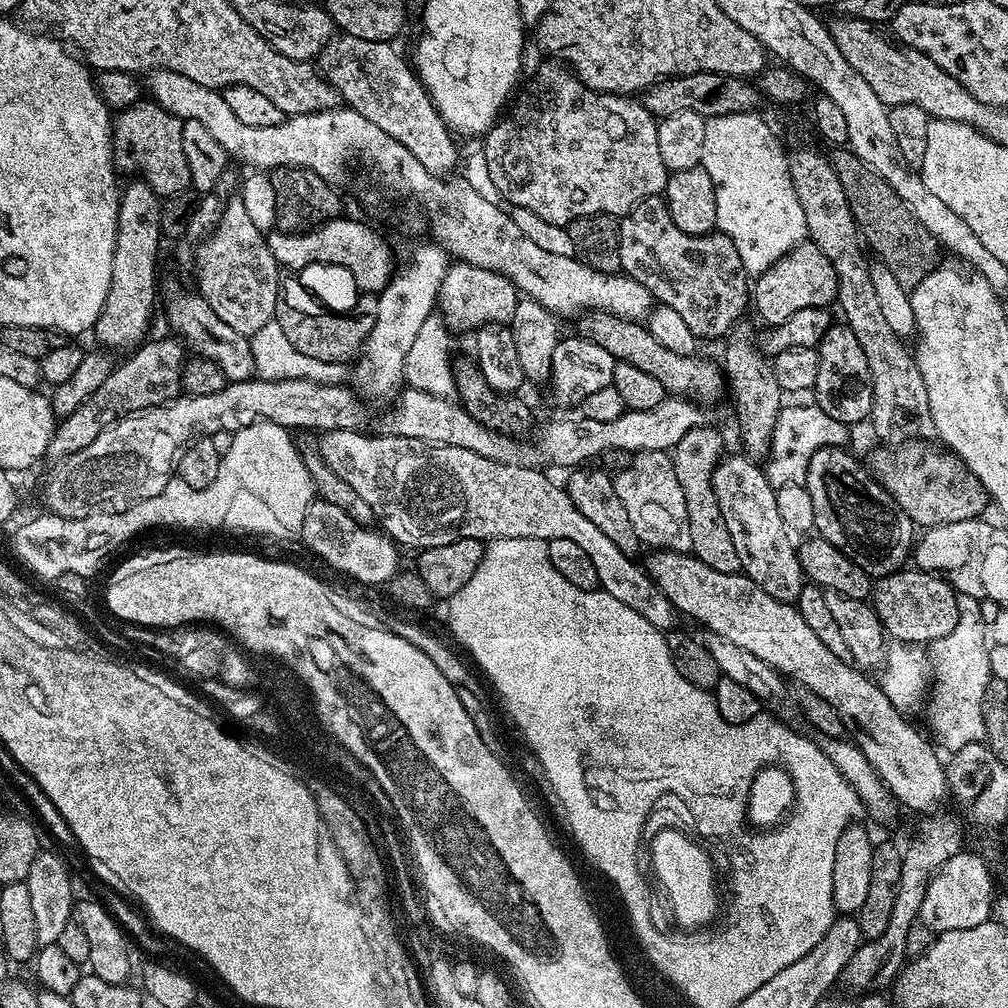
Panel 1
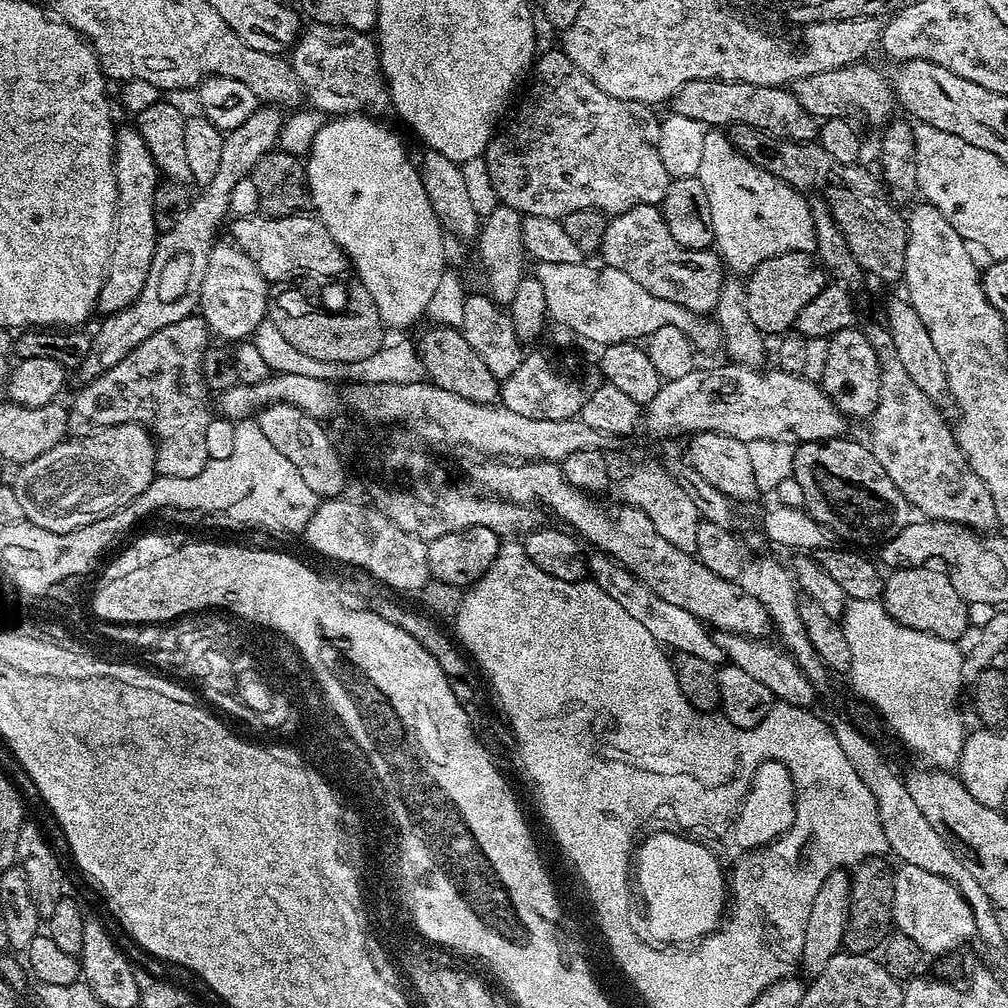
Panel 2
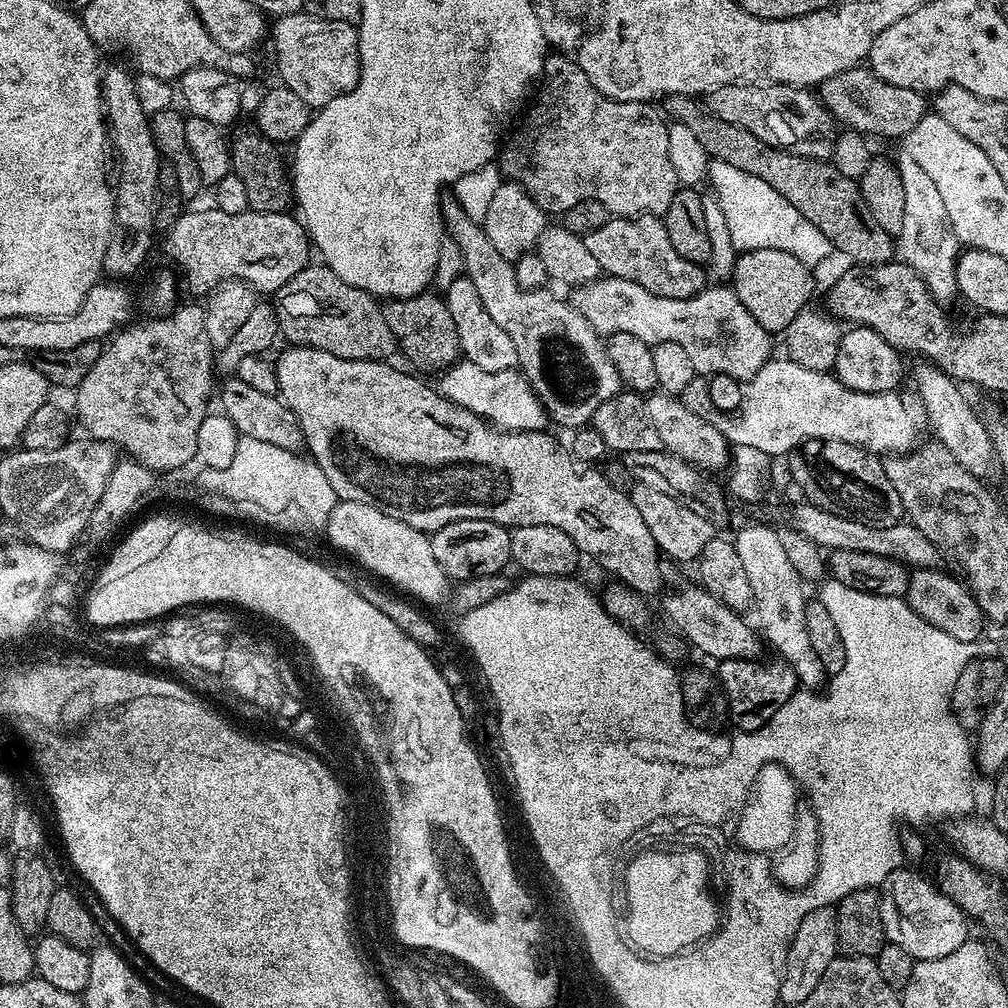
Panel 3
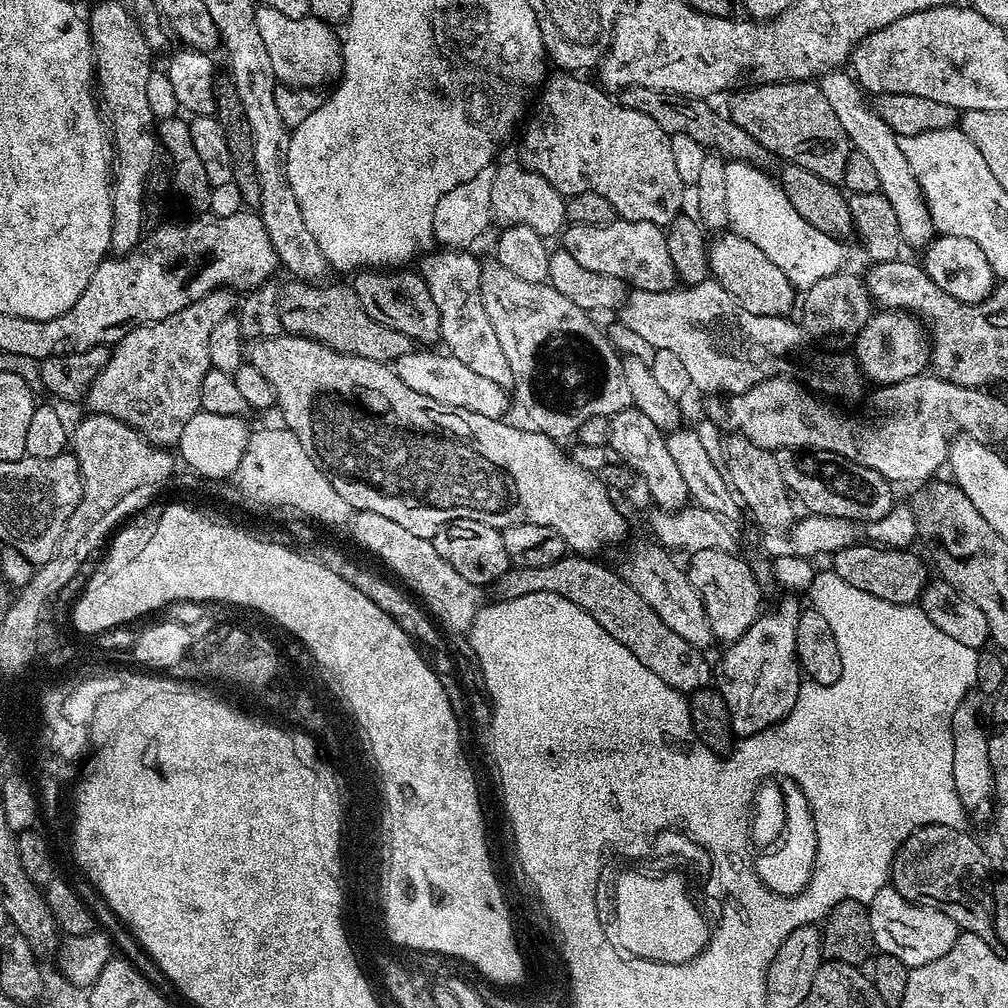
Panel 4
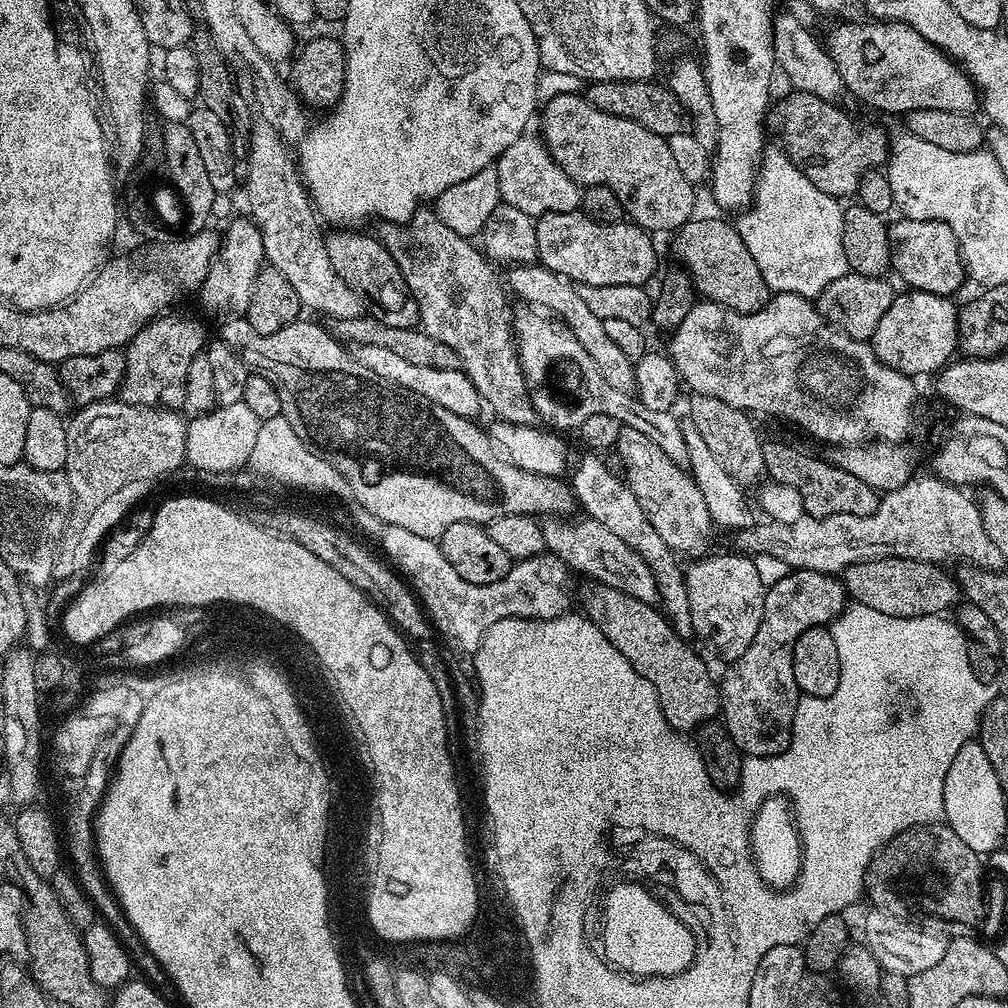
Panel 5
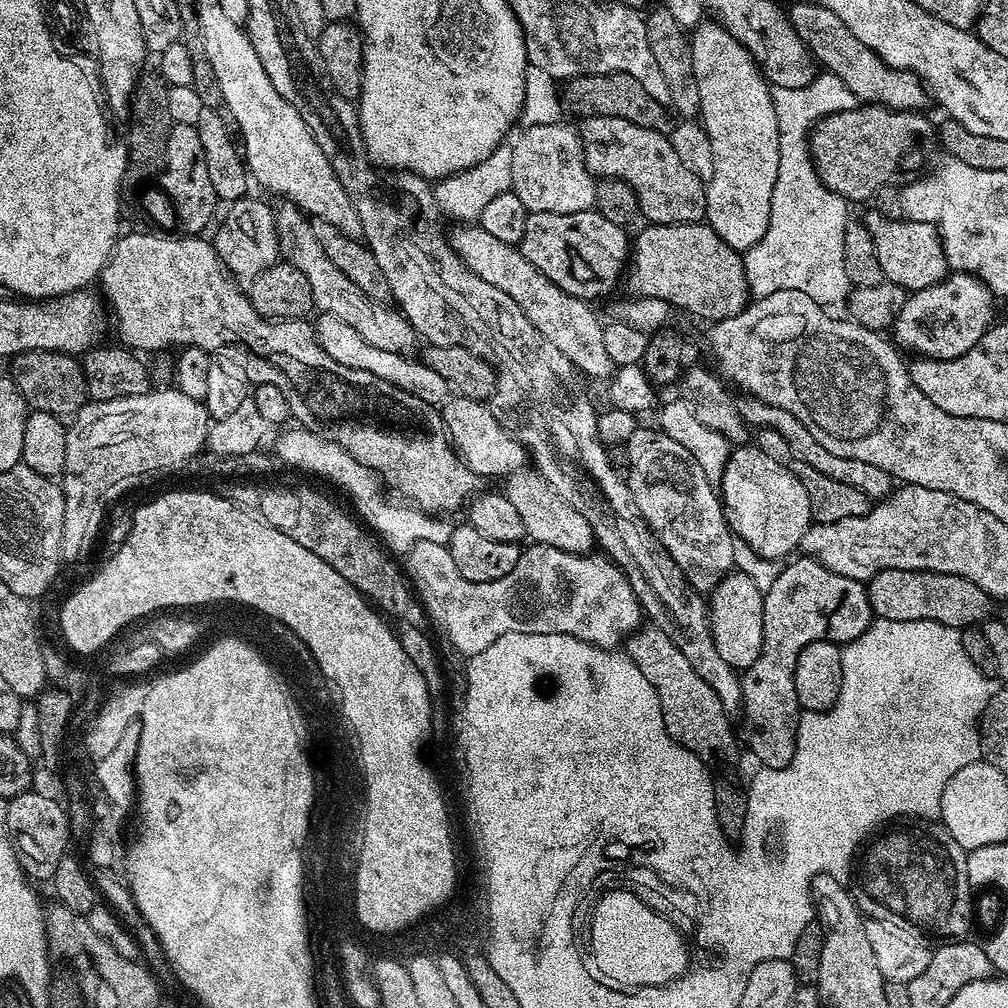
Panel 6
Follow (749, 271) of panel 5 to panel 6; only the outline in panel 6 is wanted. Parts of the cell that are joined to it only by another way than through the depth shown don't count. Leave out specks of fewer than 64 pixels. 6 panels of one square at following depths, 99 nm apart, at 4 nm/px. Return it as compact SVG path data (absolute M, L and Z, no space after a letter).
M706 222L648 224L630 244L626 284L633 297L662 298L673 309L701 316L707 322L730 318L750 303L744 258L735 252Z

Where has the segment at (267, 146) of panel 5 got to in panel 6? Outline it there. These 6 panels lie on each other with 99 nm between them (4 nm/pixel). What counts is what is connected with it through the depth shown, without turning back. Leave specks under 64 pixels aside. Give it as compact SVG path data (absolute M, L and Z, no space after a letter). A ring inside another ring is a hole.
M281 203L281 208L275 209L276 233L280 239L280 251L283 259L293 264L302 274L306 274L306 282L310 282L313 305L323 314L334 314L334 318L342 318L346 326L354 326L370 346L378 346L378 350L390 350L391 352L411 353L412 347L418 343L412 323L404 317L403 312L387 303L370 298L330 258L326 258L322 251L322 245L318 238L314 238L312 220L301 212L295 204ZM389 306L389 308L387 308Z

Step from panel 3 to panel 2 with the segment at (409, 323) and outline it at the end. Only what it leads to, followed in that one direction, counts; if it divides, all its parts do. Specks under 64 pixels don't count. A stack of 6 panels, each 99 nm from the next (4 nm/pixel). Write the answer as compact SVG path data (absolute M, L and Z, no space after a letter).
M432 326L421 340L418 349L427 379L442 390L450 390L470 402L495 404L500 400L501 381L490 372L489 367L470 346L459 327Z

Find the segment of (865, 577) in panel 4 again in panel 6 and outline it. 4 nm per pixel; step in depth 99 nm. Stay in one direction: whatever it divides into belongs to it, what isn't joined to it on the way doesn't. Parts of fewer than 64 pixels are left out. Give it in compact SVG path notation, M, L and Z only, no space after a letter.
M882 570L867 581L868 597L873 613L879 619L894 622L942 622L963 629L983 625L993 615L993 597L982 586L974 586L970 578L958 574L942 574L926 570Z

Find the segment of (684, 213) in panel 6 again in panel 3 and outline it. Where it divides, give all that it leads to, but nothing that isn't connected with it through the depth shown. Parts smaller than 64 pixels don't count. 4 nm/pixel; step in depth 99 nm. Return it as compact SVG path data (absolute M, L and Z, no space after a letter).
M564 54L544 57L544 70L538 81L540 93L536 105L528 112L524 125L499 149L500 171L509 181L520 184L538 202L545 214L563 214L578 202L602 202L609 214L616 218L634 216L663 217L664 211L674 202L678 190L674 166L670 166L668 124L651 103L635 100L611 100L582 74L575 59Z

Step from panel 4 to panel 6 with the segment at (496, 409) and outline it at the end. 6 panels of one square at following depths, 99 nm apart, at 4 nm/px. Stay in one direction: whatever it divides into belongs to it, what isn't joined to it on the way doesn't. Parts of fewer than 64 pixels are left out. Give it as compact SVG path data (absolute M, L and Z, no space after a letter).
M320 314L317 317L314 320L316 337L322 350L326 350L334 362L342 362L342 366L350 366L354 370L366 370L366 374L374 374L374 378L382 378L433 406L443 405L449 399L448 381L442 378L442 374L438 374L438 370L430 370L423 359L411 360L413 357L403 352L378 350L378 346L370 346L370 342L366 342L366 338L362 338L354 326L346 326L346 322L342 322L342 318L334 318L334 314Z

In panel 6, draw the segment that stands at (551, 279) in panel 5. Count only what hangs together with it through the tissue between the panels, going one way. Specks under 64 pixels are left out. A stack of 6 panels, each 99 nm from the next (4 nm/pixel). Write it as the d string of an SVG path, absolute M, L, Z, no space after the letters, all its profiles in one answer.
M460 222L455 227L450 232L452 248L466 262L466 266L478 274L478 278L490 282L490 286L498 286L502 294L514 298L514 302L522 306L522 314L534 322L541 334L550 338L552 345L558 346L558 350L566 354L577 373L585 372L601 382L611 377L614 365L602 338L604 324L596 317L596 312L592 309L595 307L589 301L574 298L566 294L566 290L554 286L554 282L550 282L546 274L538 270L538 266L534 266L521 254L517 245L494 238L494 234L489 234L479 223Z

